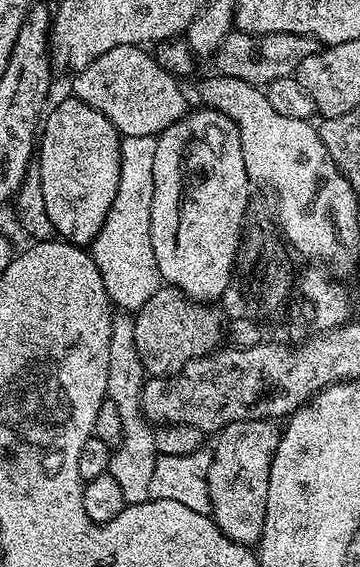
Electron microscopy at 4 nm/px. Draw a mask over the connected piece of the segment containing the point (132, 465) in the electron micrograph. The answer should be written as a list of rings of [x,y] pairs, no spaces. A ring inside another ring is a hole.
[[[126,312],[113,315],[110,367],[107,371],[107,399],[116,405],[123,428],[123,440],[119,447],[112,450],[108,474],[118,482],[122,489],[125,503],[140,504],[149,499],[148,487],[153,475],[154,466],[159,457],[154,443],[153,425],[145,419],[140,408],[141,390],[146,383],[146,373],[138,358],[137,347],[134,343],[134,318]]]

